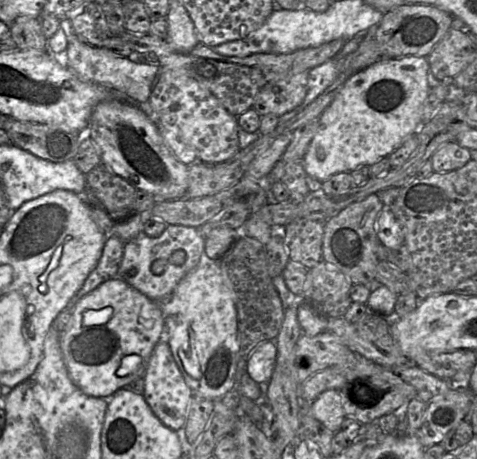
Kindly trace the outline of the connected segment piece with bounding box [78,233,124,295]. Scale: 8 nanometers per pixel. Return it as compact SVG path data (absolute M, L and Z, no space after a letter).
M113 233L107 235L101 258L94 270L85 280L78 293L79 295L87 295L102 283L117 276L123 256L123 248L124 243L119 237Z

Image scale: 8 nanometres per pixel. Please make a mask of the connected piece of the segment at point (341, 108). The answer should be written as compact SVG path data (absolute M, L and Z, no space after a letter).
M426 57L382 58L354 73L319 117L319 127L302 158L306 175L320 182L332 175L351 173L388 157L421 125L422 106L430 91L430 67Z

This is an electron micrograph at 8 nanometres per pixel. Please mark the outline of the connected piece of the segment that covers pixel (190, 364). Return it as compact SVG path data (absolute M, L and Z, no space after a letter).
M204 254L196 268L187 273L161 306L164 316L164 340L193 394L209 400L223 397L233 386L233 375L239 352L235 293L227 274L217 261Z

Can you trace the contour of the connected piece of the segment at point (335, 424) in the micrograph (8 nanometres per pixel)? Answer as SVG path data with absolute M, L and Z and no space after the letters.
M326 390L310 402L311 415L333 433L340 430L345 418L337 390Z

